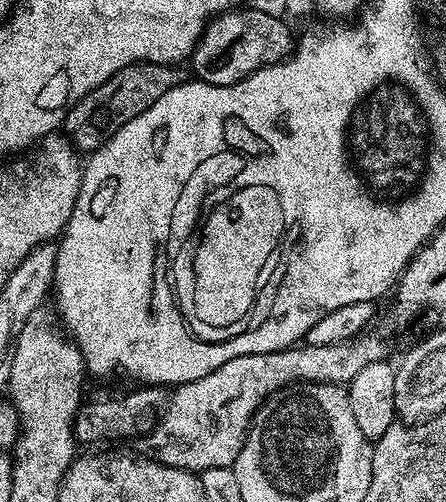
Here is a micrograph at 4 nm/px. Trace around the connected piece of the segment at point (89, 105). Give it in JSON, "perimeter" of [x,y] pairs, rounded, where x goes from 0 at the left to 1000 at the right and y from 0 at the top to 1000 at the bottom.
{"perimeter":[[[309,124],[303,131],[274,135],[238,167],[229,167],[209,187],[195,187],[184,201],[166,207],[139,245],[139,259],[164,291],[179,303],[204,303],[233,291],[265,255],[274,255],[300,231],[309,231],[354,191],[372,191],[372,183],[392,171],[406,171],[417,161],[417,147],[404,141],[395,127],[361,127],[357,124]]]}

